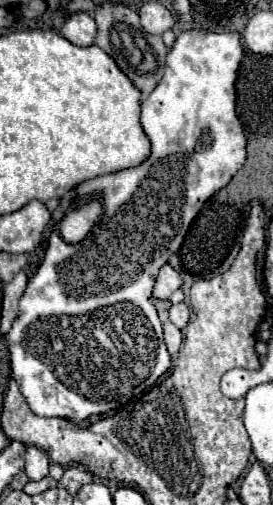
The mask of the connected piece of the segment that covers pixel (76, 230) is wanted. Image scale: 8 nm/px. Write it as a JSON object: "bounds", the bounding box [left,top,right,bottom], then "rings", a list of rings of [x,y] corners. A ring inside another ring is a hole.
{"bounds":[60,199,102,243],"rings":[[[90,199],[88,203],[72,209],[60,223],[68,223],[62,225],[62,239],[68,243],[80,243],[90,229],[98,223],[98,219],[102,217],[102,203],[98,199]]]}

